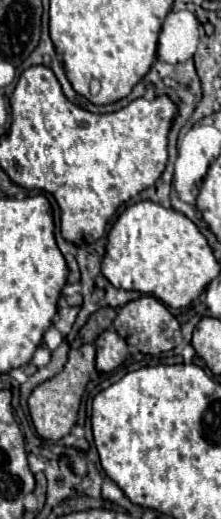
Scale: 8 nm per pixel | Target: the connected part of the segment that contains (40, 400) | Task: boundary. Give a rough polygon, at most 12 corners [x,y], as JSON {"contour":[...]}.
{"contour":[[95,346],[69,352],[65,368],[27,404],[37,434],[61,440],[77,422],[95,368]]}

